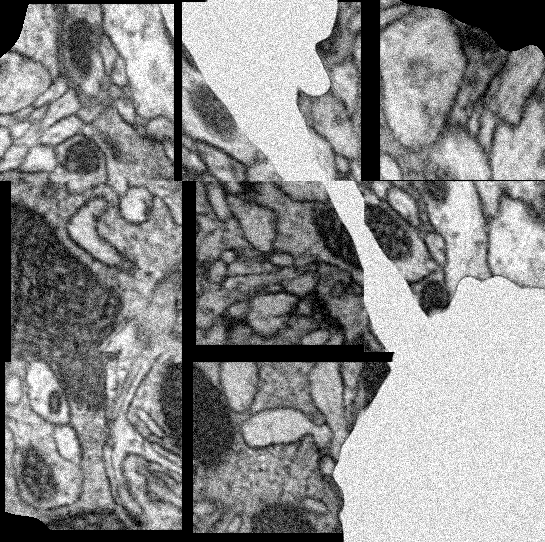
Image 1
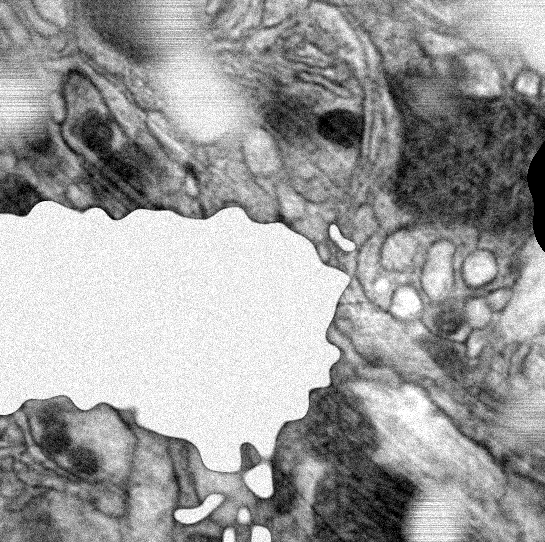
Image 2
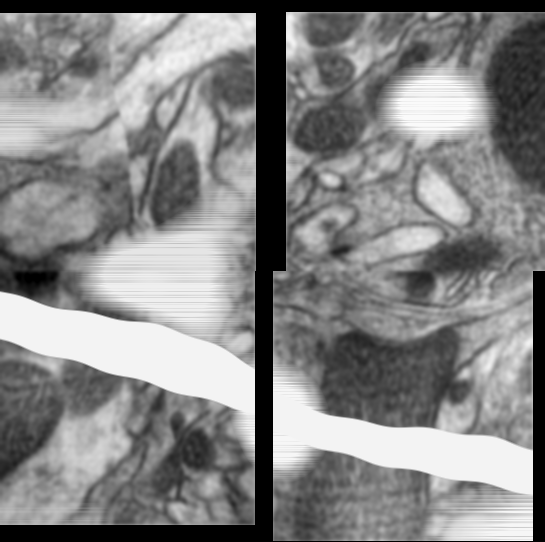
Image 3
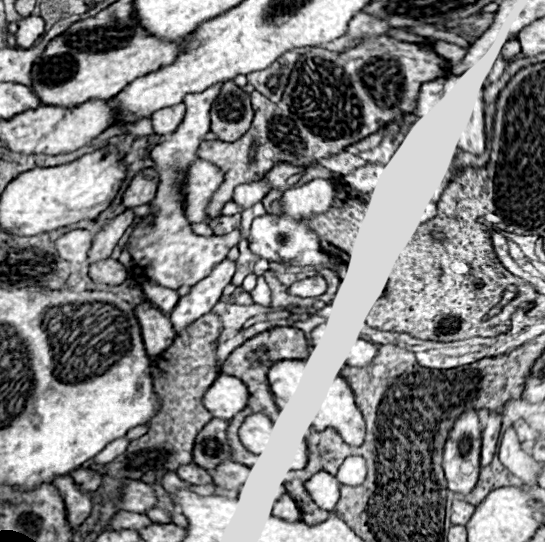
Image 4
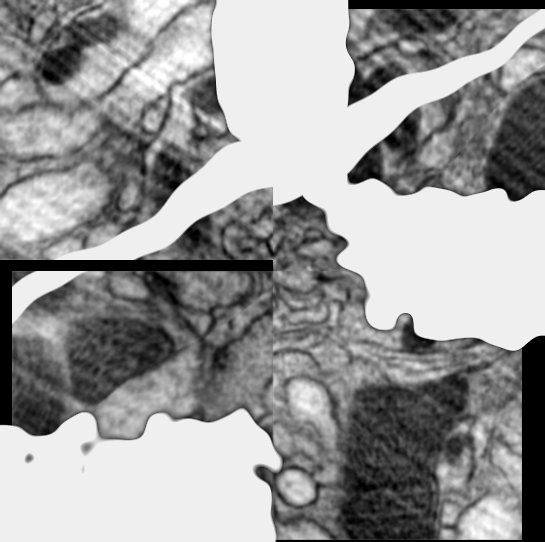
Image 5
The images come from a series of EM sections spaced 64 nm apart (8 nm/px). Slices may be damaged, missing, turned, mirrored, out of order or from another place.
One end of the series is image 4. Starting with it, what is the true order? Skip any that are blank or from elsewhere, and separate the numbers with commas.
4, 5, 2, 3, 1

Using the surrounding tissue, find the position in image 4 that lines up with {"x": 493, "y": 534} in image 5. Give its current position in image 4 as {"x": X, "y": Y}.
{"x": 499, "y": 534}

